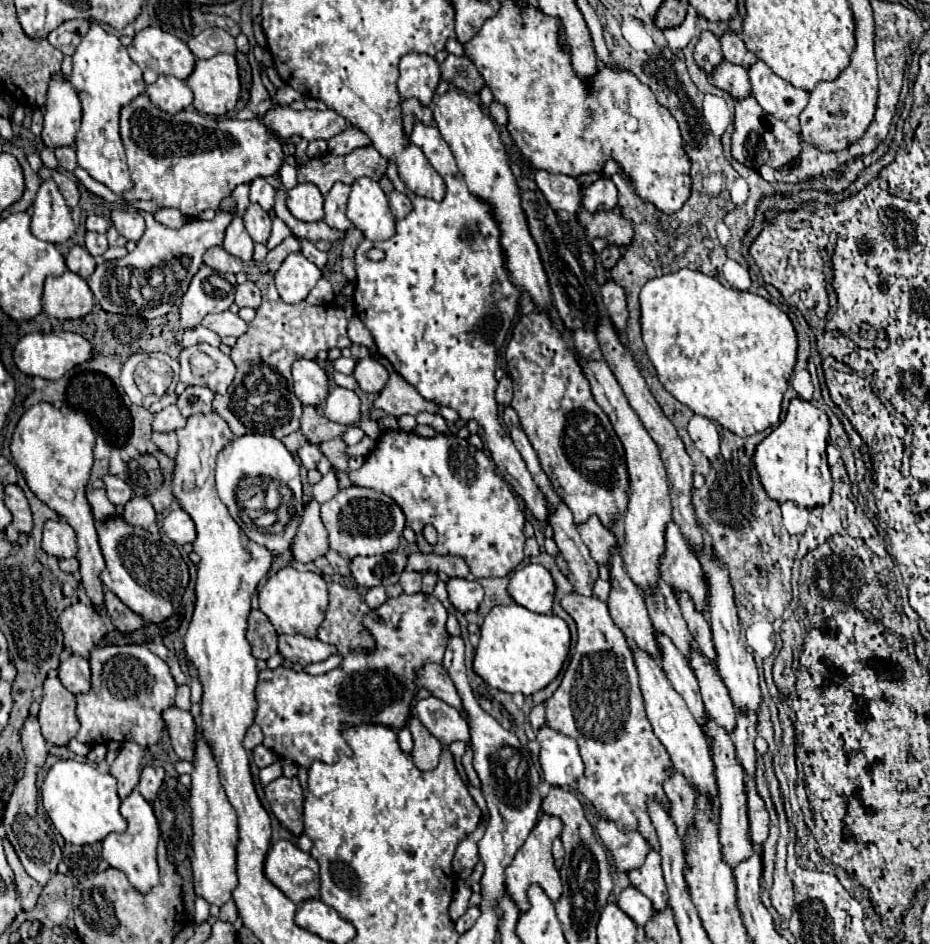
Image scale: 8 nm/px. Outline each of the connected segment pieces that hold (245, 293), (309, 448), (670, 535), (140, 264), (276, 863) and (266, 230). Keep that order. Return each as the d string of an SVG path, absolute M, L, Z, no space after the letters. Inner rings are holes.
M246 281L246 283L242 283L242 285L236 287L236 305L238 305L238 307L258 309L260 303L262 303L260 289L258 289L252 281Z
M306 443L306 445L302 445L298 449L298 459L300 459L304 469L316 469L316 463L318 463L320 457L322 457L322 453L320 453L320 449L316 445Z
M674 521L666 523L666 551L660 555L660 577L672 589L688 591L698 611L708 611L708 607L704 607L704 579L700 579L700 563Z
M89 193L89 200L96 204L103 204L109 210L120 209L131 213L140 213L146 221L146 231L142 239L136 243L136 249L122 259L116 261L102 261L98 263L94 275L88 279L88 285L94 293L96 303L108 313L124 313L136 315L144 319L154 319L166 315L172 305L186 293L192 277L202 267L202 253L208 247L222 245L224 231L234 215L230 213L216 213L214 221L200 221L190 219L180 229L170 229L158 223L150 213L136 211L108 203L101 197Z
M276 841L272 843L266 863L264 863L264 873L272 885L276 885L290 901L300 905L304 899L318 897L318 863L304 851L300 851L296 845L290 841ZM300 869L312 869L314 877L302 885L294 883L294 875Z
M250 203L242 219L250 237L256 243L266 243L266 239L270 237L270 229L272 229L272 221L268 219L268 213L258 203Z

